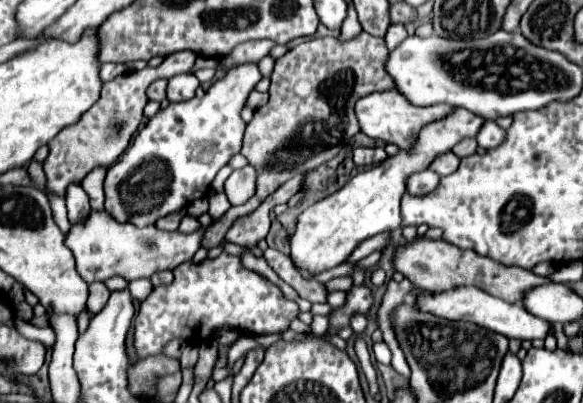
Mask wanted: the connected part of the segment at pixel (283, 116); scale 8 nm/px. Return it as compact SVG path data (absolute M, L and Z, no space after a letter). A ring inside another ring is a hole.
M360 33L350 41L338 41L336 37L310 39L276 61L270 85L270 99L266 105L254 111L254 119L244 133L242 155L256 169L256 193L248 203L230 207L220 219L212 221L204 235L202 247L218 247L232 221L240 215L254 211L270 193L274 193L288 179L314 171L324 161L338 155L340 149L360 131L354 103L366 93L394 89L394 81L384 71L388 49L384 39ZM338 73L338 83L336 83ZM306 123L306 131L300 127Z

